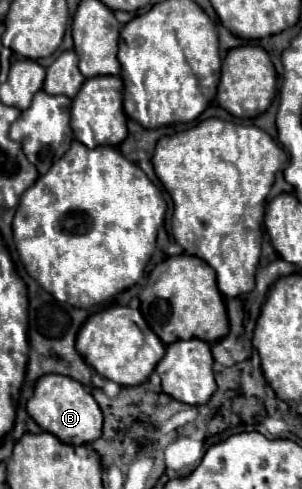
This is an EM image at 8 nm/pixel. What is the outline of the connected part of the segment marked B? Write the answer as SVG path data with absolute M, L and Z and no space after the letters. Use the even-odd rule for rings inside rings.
M42 375L36 381L34 395L26 405L32 419L48 433L56 435L62 443L84 445L92 443L102 435L102 411L92 393L72 377L64 375Z

